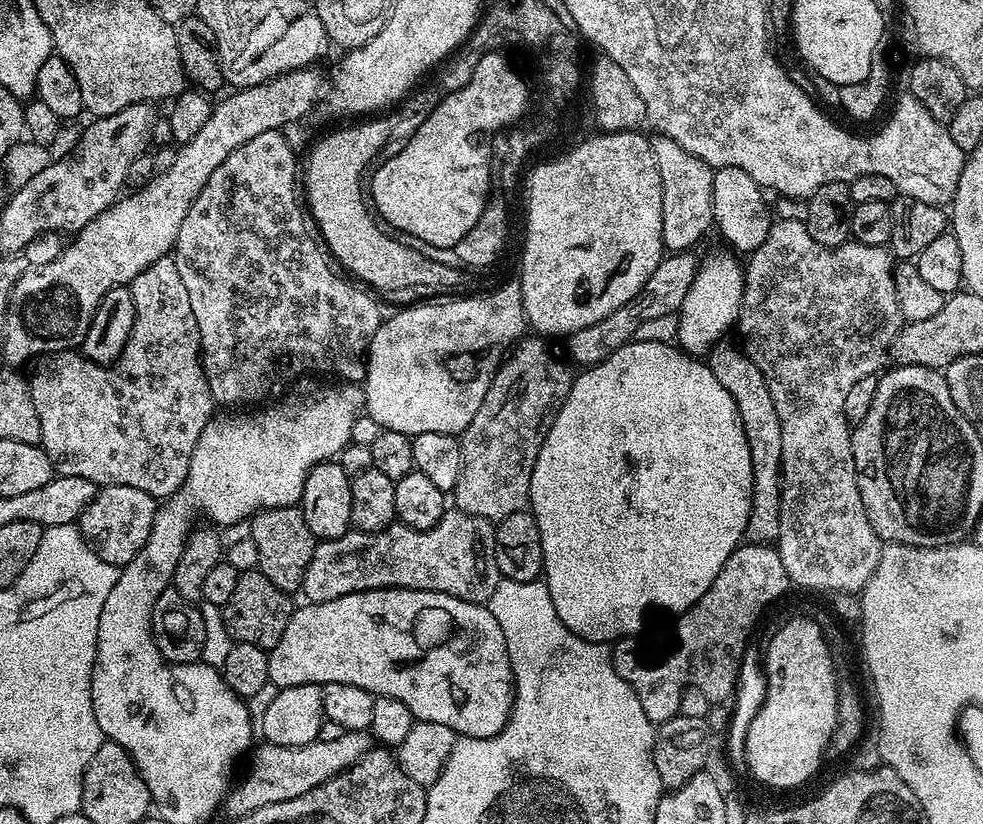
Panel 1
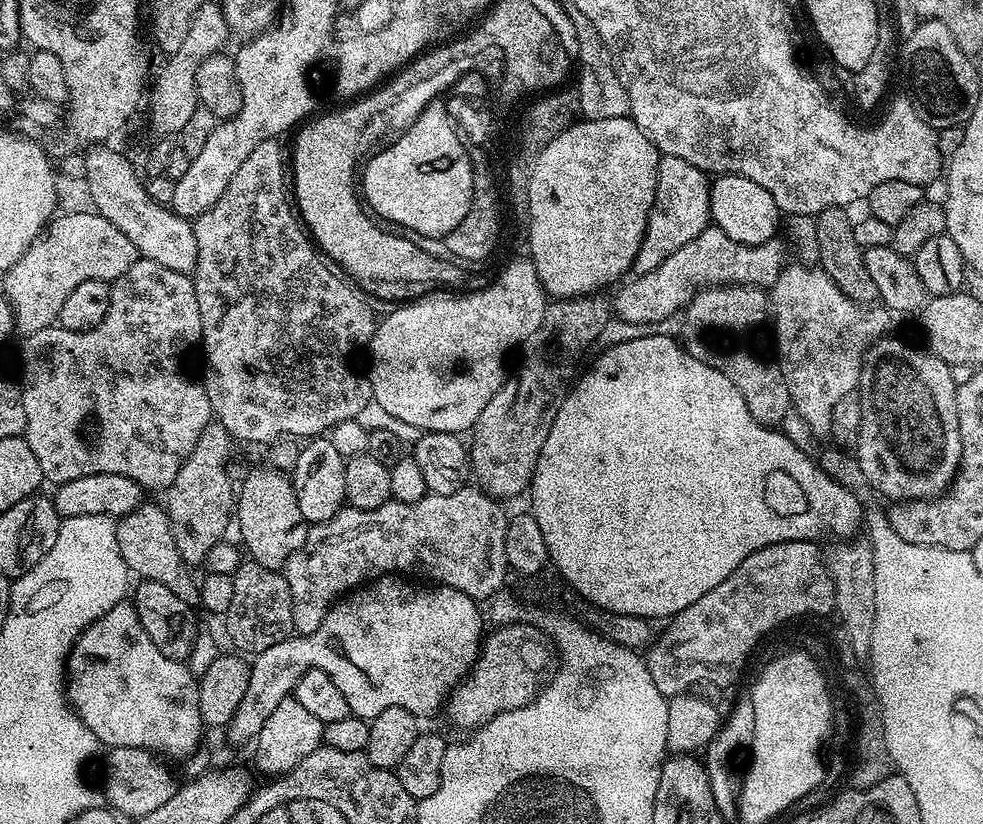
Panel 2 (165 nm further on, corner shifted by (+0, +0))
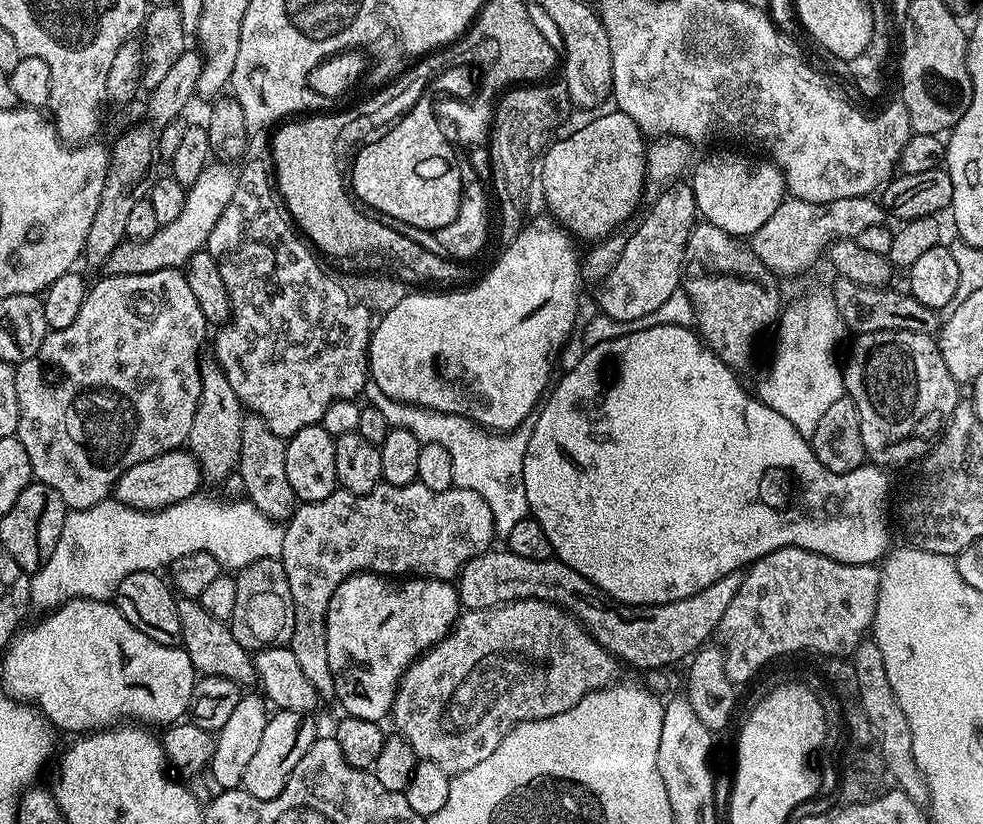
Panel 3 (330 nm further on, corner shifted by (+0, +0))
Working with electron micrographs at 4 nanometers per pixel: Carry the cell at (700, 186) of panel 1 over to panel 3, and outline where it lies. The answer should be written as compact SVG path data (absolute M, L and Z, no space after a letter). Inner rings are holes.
M677 182L647 205L648 213L638 220L634 234L630 242L626 242L626 250L622 250L622 258L614 262L608 277L599 285L600 306L599 311L610 318L620 320L638 319L658 309L670 294L681 287L682 273L684 270L684 251L686 242L692 233L693 224L697 223L698 213L696 210L696 199L692 193L692 185L688 182Z

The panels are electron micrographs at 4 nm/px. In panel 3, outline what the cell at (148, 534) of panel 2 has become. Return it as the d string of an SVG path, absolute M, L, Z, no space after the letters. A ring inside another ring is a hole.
M196 598L177 599L176 605L178 622L182 622L183 650L186 654L190 654L190 662L200 676L228 678L230 682L241 686L257 683L256 665L249 649L234 642L234 634L225 621L214 618L212 614L206 614L206 610L202 610L200 601Z

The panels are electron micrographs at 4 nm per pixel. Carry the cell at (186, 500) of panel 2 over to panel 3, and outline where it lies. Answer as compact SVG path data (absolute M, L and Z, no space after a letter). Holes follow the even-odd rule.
M208 354L200 361L200 397L194 414L194 426L186 441L196 461L200 463L200 475L205 481L224 480L237 471L242 450L242 426L246 409L240 403L238 394L230 387L222 366L215 355Z

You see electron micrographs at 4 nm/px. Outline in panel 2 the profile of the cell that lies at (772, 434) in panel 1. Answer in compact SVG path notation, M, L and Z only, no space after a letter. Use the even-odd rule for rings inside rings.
M729 284L727 288L703 288L689 302L683 314L685 326L682 333L682 344L688 349L689 354L714 366L722 374L726 374L726 378L730 378L730 382L738 386L742 398L746 398L746 410L750 410L750 414L758 423L769 426L783 425L792 408L790 390L786 386L779 367L771 359L763 360L758 353L752 352L752 328L758 327L763 320L765 323L770 316L769 293L765 289L752 288L748 284Z

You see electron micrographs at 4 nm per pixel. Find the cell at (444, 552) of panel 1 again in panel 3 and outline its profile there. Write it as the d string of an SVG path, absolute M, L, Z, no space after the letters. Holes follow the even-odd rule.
M381 483L374 490L370 490L370 494L350 494L343 490L337 490L334 494L330 494L330 498L322 498L322 502L310 502L309 504L301 503L296 511L288 517L283 525L284 541L282 542L282 554L278 557L284 564L286 570L286 582L290 582L290 598L294 602L294 634L292 635L292 643L290 645L294 658L298 658L302 670L306 673L306 678L310 681L310 686L314 686L317 697L331 697L336 691L334 686L334 678L330 670L330 658L326 650L326 614L330 606L330 598L334 598L334 590L338 590L338 586L346 578L357 576L360 572L375 572L389 578L423 578L426 580L447 580L455 581L459 577L460 571L463 570L469 562L476 556L480 556L483 552L489 551L493 547L492 540L496 536L494 530L494 518L490 514L490 506L486 506L486 502L478 494L474 494L472 490L465 488L457 488L455 486L447 488L439 492L438 490L429 490L427 486L420 483L407 484L406 486L390 486Z

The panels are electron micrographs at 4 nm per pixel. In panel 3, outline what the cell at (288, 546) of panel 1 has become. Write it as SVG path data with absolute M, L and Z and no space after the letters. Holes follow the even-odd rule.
M249 415L242 426L239 476L241 482L244 483L243 495L270 519L284 522L296 511L298 501L294 490L290 490L290 482L286 478L285 437L274 434L274 430L270 430L259 416Z

